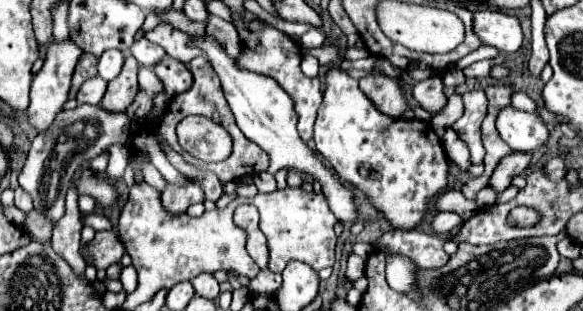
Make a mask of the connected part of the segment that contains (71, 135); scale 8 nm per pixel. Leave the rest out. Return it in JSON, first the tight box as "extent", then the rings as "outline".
{"extent":[18,105,130,221],"outline":[[[78,105],[72,111],[62,111],[46,133],[38,133],[32,141],[28,159],[18,177],[20,187],[34,199],[34,209],[58,221],[64,215],[64,197],[70,179],[80,169],[82,161],[92,161],[108,145],[130,141],[130,119],[126,113],[108,113],[100,105]]]}

